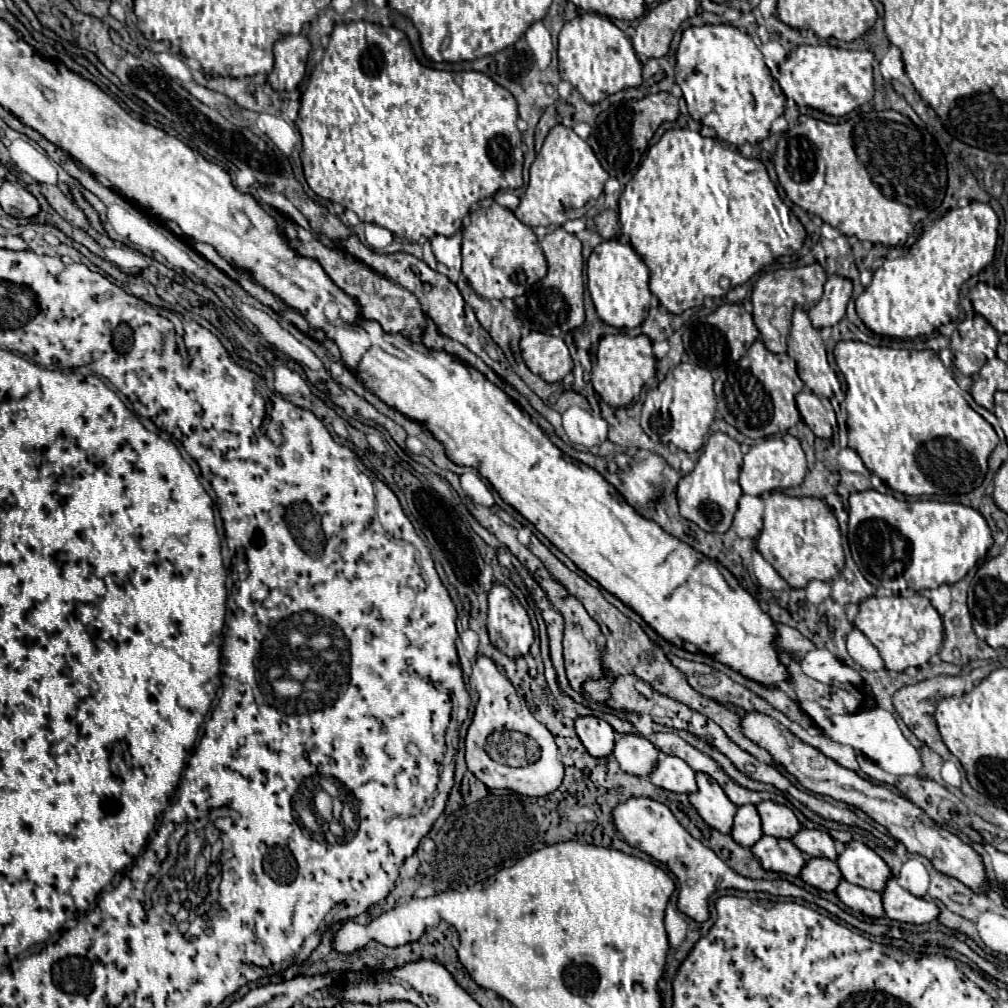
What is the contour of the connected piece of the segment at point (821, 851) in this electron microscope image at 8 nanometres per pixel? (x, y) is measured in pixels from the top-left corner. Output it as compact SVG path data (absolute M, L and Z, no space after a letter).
M801 827L791 841L793 841L795 847L799 847L809 857L829 857L831 861L837 859L833 839L831 839L831 835L827 831Z

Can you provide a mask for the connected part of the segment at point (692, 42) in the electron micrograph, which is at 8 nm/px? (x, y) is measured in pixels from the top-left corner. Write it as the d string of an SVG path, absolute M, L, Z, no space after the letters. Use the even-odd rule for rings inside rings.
M703 25L685 29L677 51L675 83L683 91L689 115L701 125L715 129L719 139L737 147L743 143L761 143L769 136L771 128L771 125L761 125L757 119L755 99L749 83L751 61L757 55L763 59L763 63L769 59L761 53L761 45L755 44L747 33L733 25Z

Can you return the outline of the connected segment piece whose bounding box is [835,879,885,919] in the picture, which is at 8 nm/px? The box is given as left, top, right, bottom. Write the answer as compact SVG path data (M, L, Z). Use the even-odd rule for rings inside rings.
M845 879L839 881L837 889L835 889L837 897L851 909L861 911L867 917L883 917L883 909L881 909L881 895L877 891L871 889L863 889L859 885L853 885Z

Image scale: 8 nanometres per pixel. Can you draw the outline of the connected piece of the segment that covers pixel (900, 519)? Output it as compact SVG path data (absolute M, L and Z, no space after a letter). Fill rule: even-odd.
M873 489L851 495L847 537L853 559L871 585L881 587L903 577L907 587L917 593L943 583L957 583L993 545L987 521L971 507L929 499L899 501L893 495L881 495Z

